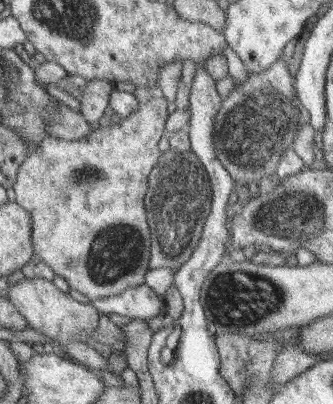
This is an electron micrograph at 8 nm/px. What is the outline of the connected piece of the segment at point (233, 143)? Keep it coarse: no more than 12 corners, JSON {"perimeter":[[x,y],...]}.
{"perimeter":[[283,58],[237,81],[216,156],[248,185],[276,173],[303,111]]}

